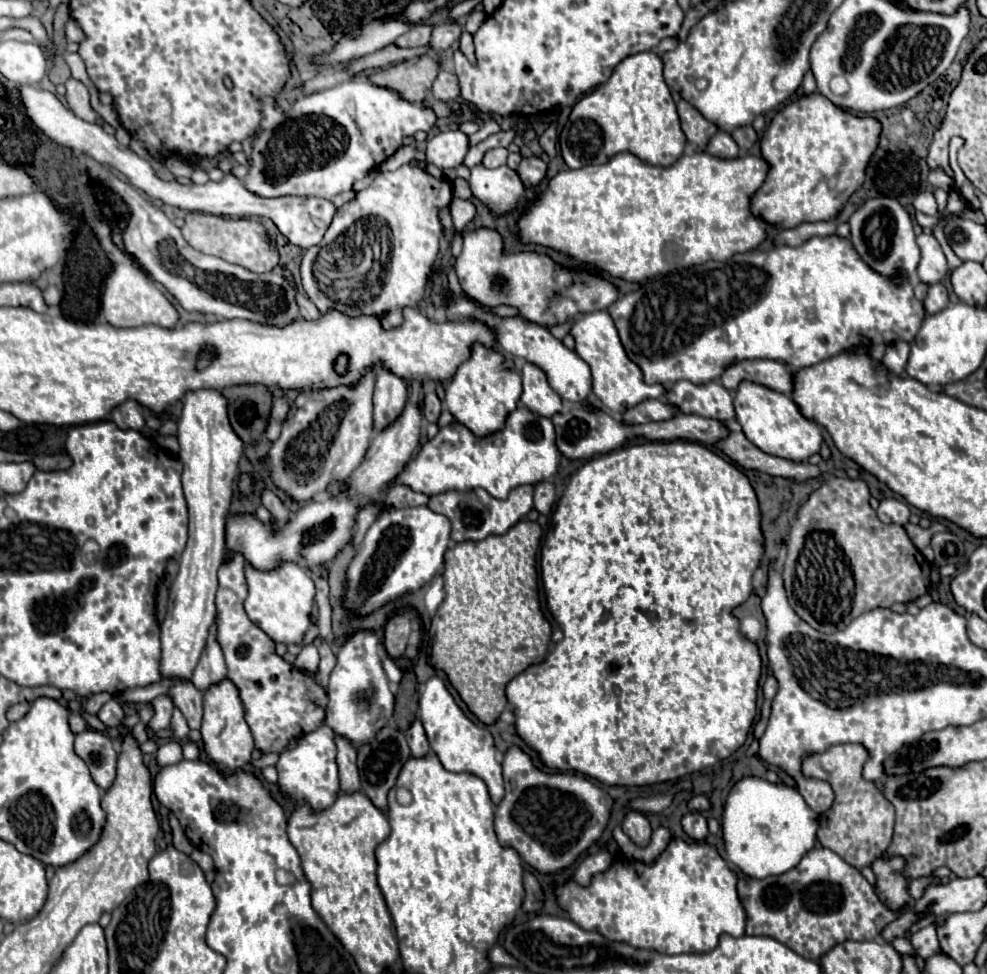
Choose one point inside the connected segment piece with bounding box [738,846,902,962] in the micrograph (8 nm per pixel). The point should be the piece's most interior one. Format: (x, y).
(824, 901)

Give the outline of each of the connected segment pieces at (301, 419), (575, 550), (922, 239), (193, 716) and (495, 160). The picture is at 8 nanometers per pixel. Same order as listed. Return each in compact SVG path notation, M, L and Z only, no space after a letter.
M374 372L356 386L356 390L348 390L348 386L338 386L332 390L304 390L290 406L288 418L284 420L280 438L266 452L266 468L276 488L280 488L292 502L306 502L314 498L318 492L348 480L352 470L360 466L372 436L372 388L374 388Z
M672 440L672 442L644 442L644 444L634 444L628 448L620 448L602 456L596 456L594 460L586 462L568 482L562 498L556 504L556 510L552 514L552 524L550 530L546 534L546 540L542 544L542 552L540 552L540 572L542 572L542 584L544 584L544 594L546 594L546 606L552 612L554 620L560 624L564 638L554 646L554 650L550 654L546 654L546 658L540 664L532 664L528 666L524 672L520 672L516 678L512 678L506 684L506 698L508 702L514 706L514 716L516 716L516 732L518 736L524 740L526 746L530 746L542 760L544 766L554 768L554 770L564 770L564 772L580 772L584 776L590 776L606 786L650 786L650 784L660 784L660 782L668 782L668 780L676 780L682 778L686 774L698 772L702 768L714 766L716 762L728 758L732 752L736 752L748 736L748 730L752 726L754 714L756 714L756 690L758 690L758 680L760 680L760 654L754 642L746 640L740 636L738 632L738 620L732 616L732 610L740 604L744 604L748 600L748 596L752 594L752 572L756 570L756 566L760 564L762 558L762 532L760 532L760 510L758 510L758 500L754 494L754 488L750 486L748 478L730 462L726 462L724 458L720 458L718 454L714 454L710 448L700 446L698 442L684 442L684 440Z
M920 234L918 246L922 250L922 258L918 264L918 278L924 284L936 284L948 274L946 256L932 234Z
M176 682L176 686L172 686L172 700L184 714L190 730L200 730L202 694L192 686L192 682Z
M492 148L484 154L482 158L482 166L484 168L498 168L502 164L506 164L506 158L508 158L508 150L506 148Z

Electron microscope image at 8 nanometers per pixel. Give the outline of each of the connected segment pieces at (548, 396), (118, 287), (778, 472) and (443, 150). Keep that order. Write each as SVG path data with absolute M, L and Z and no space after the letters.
M532 364L522 368L522 398L520 402L534 412L536 416L552 418L556 412L562 410L560 396L548 386L546 374Z
M116 264L114 270L106 276L104 294L102 294L102 312L112 326L120 326L120 328L132 328L144 324L158 324L158 326L178 324L178 312L174 310L174 306L150 282L148 274L136 264Z
M730 430L726 438L714 444L718 450L722 450L732 462L736 462L742 468L748 470L760 470L772 476L782 476L782 478L794 478L798 482L814 478L820 474L818 466L812 466L808 462L792 462L786 458L770 456L762 452L758 446L754 446L742 432Z
M460 130L440 132L434 138L426 140L426 150L424 150L426 160L424 162L434 164L440 170L454 168L454 166L462 164L466 152L468 152L468 136L466 134L462 134Z

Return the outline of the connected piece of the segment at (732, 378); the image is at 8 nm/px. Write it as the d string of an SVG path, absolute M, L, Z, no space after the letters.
M742 360L732 366L720 376L722 386L734 394L742 380L750 380L762 384L770 390L782 392L790 396L792 392L792 370L774 362L774 360Z

